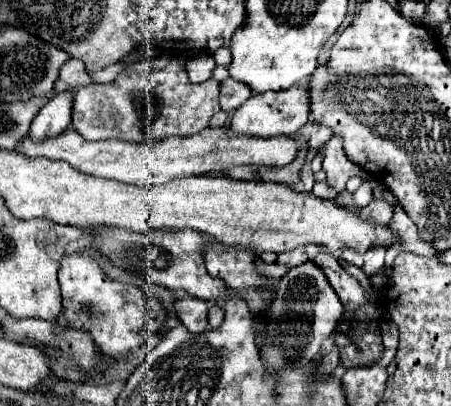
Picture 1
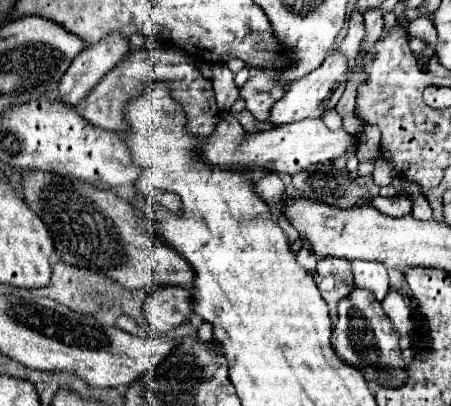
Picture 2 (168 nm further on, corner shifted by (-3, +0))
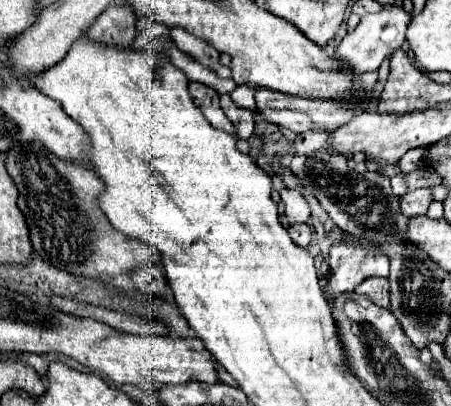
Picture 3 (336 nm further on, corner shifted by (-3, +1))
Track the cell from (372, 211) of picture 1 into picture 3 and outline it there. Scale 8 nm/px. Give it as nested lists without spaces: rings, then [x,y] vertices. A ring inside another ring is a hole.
[[[418,188],[418,190],[412,190],[400,198],[400,210],[404,216],[426,214],[430,202],[432,202],[430,188]]]

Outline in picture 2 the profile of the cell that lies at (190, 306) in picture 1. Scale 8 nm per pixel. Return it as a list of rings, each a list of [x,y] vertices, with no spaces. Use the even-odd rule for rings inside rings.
[[[156,285],[144,303],[144,317],[160,335],[176,329],[192,317],[188,289],[180,285]]]

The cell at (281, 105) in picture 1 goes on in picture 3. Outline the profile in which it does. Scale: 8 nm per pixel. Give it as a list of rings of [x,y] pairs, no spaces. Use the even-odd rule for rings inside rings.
[[[384,6],[378,14],[368,14],[360,20],[360,24],[356,26],[354,32],[348,32],[342,40],[342,44],[336,48],[334,58],[342,64],[348,66],[348,70],[354,76],[360,76],[364,72],[370,70],[378,70],[382,60],[388,58],[396,48],[404,48],[408,46],[406,42],[406,30],[410,24],[410,14],[404,8],[396,8],[396,6]]]

